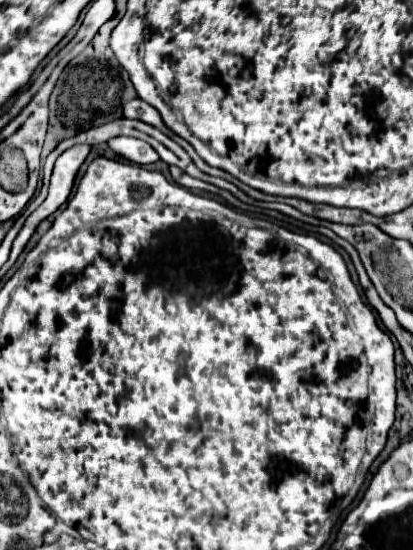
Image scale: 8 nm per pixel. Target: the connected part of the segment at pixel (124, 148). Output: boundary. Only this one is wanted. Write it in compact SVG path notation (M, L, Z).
M115 137L109 141L111 149L125 157L127 161L131 163L137 163L137 165L147 165L147 163L155 163L155 149L141 141L141 139L133 139L133 137Z

